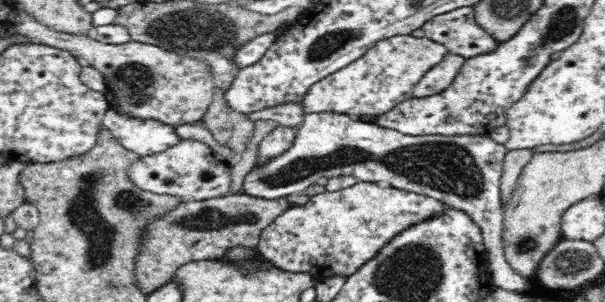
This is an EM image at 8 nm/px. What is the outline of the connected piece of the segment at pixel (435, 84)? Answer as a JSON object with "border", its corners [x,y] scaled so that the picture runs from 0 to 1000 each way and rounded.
{"border":[[[739,175],[726,212],[719,212],[716,225],[699,245],[693,272],[681,291],[681,318],[702,325],[702,318],[732,305],[759,245],[767,205],[765,189]]]}

